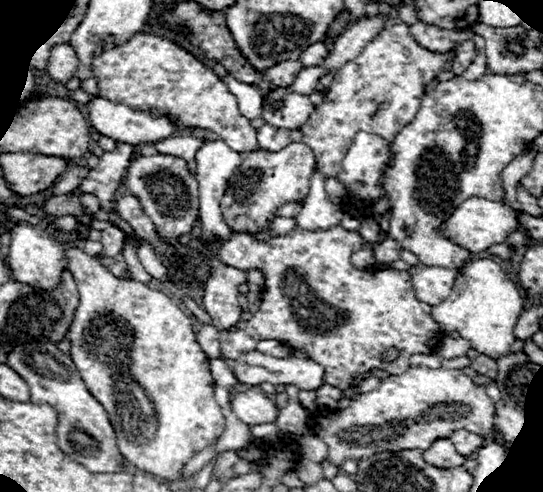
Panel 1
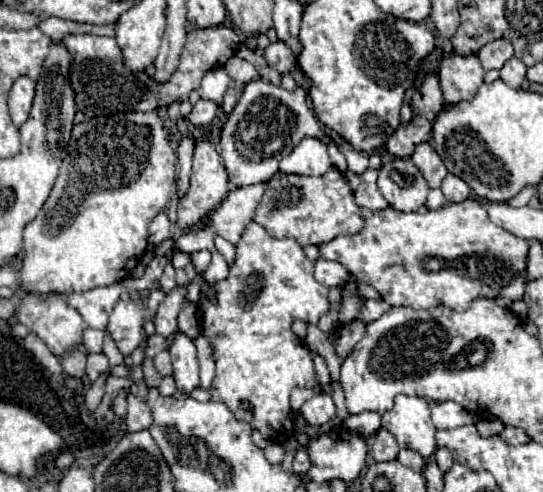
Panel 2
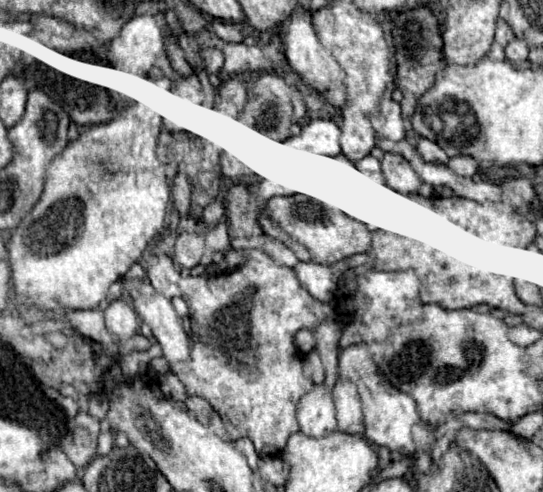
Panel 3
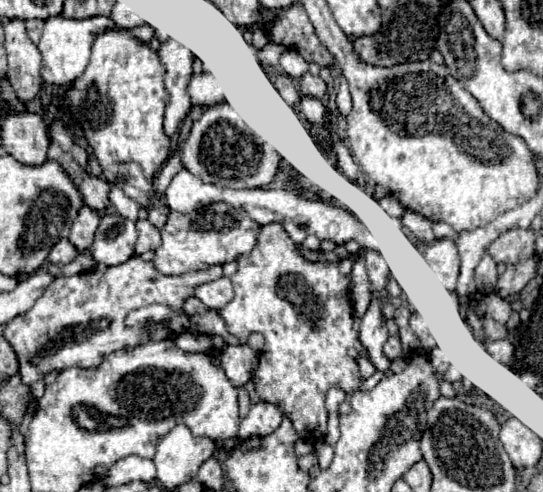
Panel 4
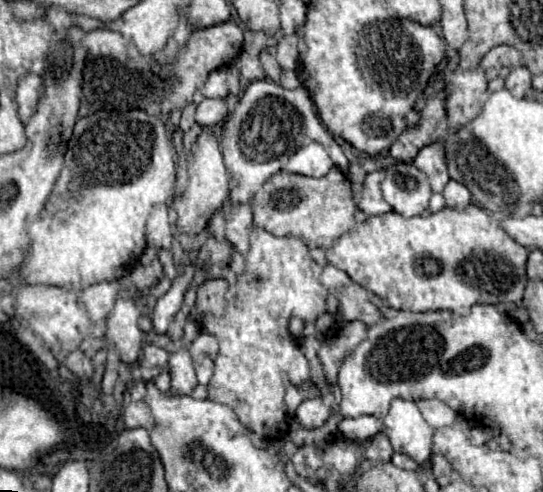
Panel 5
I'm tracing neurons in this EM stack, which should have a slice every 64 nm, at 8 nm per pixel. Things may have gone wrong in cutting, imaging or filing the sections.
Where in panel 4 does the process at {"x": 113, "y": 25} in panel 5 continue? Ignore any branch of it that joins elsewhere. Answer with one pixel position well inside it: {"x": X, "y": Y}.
{"x": 352, "y": 5}

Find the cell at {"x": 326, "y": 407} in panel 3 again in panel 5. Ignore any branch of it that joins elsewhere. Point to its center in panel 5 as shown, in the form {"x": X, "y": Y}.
{"x": 312, "y": 414}

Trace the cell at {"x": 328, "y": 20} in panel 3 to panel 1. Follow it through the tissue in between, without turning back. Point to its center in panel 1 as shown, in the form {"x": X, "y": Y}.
{"x": 151, "y": 71}

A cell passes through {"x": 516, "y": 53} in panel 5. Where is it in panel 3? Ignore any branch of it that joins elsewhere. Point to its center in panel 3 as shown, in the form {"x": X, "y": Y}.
{"x": 504, "y": 32}

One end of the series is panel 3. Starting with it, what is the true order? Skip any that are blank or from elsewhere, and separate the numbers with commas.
3, 1, 4, 2, 5

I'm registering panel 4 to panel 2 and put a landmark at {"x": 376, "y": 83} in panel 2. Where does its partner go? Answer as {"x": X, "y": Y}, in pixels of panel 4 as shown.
{"x": 108, "y": 135}

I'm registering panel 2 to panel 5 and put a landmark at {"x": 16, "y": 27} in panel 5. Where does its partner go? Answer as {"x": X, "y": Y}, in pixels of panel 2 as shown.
{"x": 11, "y": 33}

